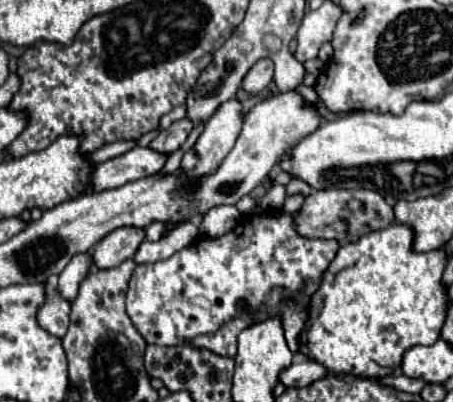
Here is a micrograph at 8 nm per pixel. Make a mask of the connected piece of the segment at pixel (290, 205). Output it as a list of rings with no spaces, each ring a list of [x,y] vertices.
[[[292,195],[292,197],[288,197],[288,199],[284,201],[284,205],[282,205],[280,213],[296,213],[296,211],[300,209],[302,201],[304,201],[304,197],[302,197],[302,195]]]

